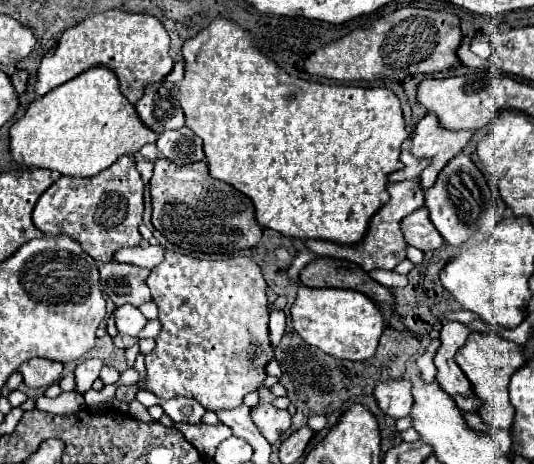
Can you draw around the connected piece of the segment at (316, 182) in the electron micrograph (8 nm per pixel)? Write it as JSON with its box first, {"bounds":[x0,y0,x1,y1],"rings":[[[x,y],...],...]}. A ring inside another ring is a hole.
{"bounds":[172,17,408,243],"rings":[[[222,17],[184,41],[182,55],[186,73],[172,93],[184,109],[186,127],[204,141],[210,175],[250,197],[262,227],[288,237],[358,243],[372,213],[388,201],[386,175],[404,167],[398,157],[408,133],[398,97],[382,87],[324,85],[292,77],[256,47],[250,31]]]}

